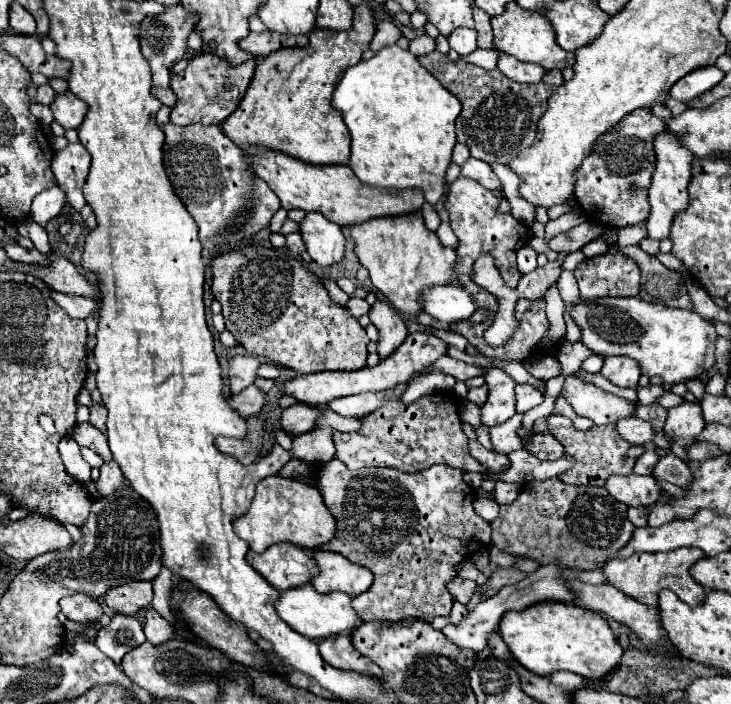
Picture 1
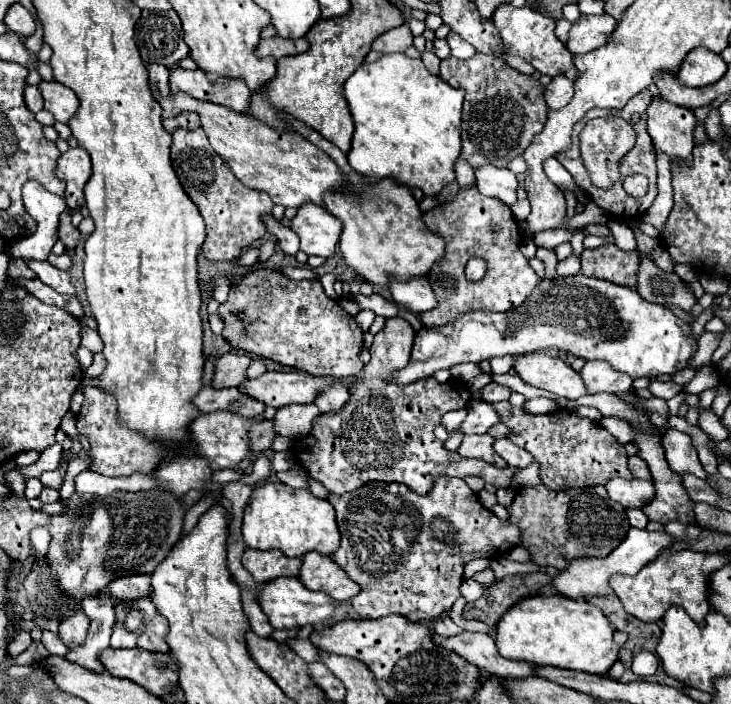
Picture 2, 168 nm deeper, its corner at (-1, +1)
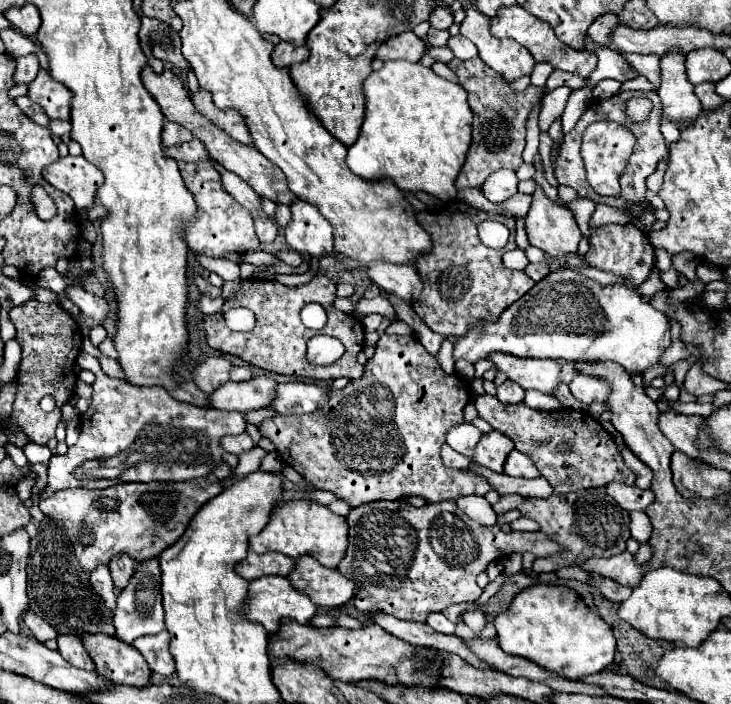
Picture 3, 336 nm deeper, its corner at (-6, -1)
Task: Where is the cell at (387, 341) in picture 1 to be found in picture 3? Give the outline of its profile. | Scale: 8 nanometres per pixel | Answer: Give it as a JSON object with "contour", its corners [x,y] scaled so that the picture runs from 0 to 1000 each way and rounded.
{"contour":[[[523,473],[517,487],[514,487],[514,499],[509,504],[509,510],[503,510],[501,521],[498,521],[498,533],[487,541],[479,541],[471,553],[462,553],[460,558],[454,558],[454,564],[449,564],[449,570],[432,581],[432,587],[421,587],[421,589],[378,589],[369,592],[364,598],[358,598],[353,604],[358,621],[367,621],[380,646],[389,652],[391,661],[397,661],[399,666],[405,666],[427,692],[440,695],[440,697],[454,697],[462,709],[473,712],[479,720],[490,720],[498,714],[509,714],[509,712],[520,712],[520,709],[547,709],[547,706],[558,706],[558,703],[572,703],[585,709],[588,714],[599,714],[599,712],[610,712],[610,709],[627,709],[629,703],[662,703],[665,697],[670,697],[670,689],[651,675],[637,675],[637,669],[624,669],[624,666],[613,666],[605,652],[602,652],[602,635],[607,632],[607,615],[618,607],[618,604],[629,604],[635,601],[635,578],[643,570],[643,558],[635,541],[627,538],[627,533],[610,533],[605,527],[605,521],[599,518],[596,507],[588,504],[577,487],[566,479],[550,479],[550,476],[528,476]]]}

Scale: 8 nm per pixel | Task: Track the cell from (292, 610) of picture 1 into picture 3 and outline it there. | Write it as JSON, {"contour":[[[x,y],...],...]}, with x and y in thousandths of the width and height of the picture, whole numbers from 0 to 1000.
{"contour":[[[356,820],[339,831],[339,879],[345,885],[356,885],[367,899],[378,899],[389,876],[405,879],[408,885],[421,885],[432,868],[435,862],[416,842],[399,837],[391,820]]]}

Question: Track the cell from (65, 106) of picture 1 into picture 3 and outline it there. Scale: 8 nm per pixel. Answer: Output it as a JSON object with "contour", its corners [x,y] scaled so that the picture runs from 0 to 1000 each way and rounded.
{"contour":[[[55,98],[49,112],[38,118],[38,138],[52,146],[68,169],[96,169],[98,132],[90,121],[74,115],[63,98]]]}

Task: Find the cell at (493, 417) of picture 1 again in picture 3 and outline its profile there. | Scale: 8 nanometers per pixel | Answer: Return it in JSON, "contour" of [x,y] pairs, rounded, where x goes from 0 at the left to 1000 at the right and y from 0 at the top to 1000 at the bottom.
{"contour":[[[632,601],[632,604],[624,604],[624,607],[618,607],[613,615],[610,615],[610,629],[621,638],[621,641],[627,641],[627,643],[632,643],[635,649],[640,649],[640,652],[646,652],[646,638],[651,635],[651,629],[657,626],[657,621],[659,621],[659,615],[646,604],[646,601]]]}

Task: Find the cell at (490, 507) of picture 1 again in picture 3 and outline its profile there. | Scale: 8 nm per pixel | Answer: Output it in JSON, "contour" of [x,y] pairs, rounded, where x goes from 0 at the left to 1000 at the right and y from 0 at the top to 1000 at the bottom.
{"contour":[[[711,734],[711,737],[700,740],[698,749],[703,754],[739,754],[739,746],[733,740],[728,740],[728,737],[720,737],[720,734]]]}

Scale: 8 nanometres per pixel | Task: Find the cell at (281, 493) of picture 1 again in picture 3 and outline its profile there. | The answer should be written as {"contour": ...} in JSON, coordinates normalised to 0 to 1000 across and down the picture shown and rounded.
{"contour":[[[397,712],[380,720],[367,746],[350,763],[342,763],[342,780],[353,788],[380,783],[399,794],[424,788],[443,805],[462,805],[476,777],[476,746],[473,737],[454,729],[449,720],[432,712]]]}

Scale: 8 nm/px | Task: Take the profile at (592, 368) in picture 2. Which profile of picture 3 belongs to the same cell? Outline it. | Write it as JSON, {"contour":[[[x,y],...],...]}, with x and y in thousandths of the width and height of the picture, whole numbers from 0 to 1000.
{"contour":[[[788,533],[780,544],[780,558],[793,570],[793,572],[813,572],[821,570],[826,572],[832,564],[832,547],[815,536],[804,536],[804,533]]]}

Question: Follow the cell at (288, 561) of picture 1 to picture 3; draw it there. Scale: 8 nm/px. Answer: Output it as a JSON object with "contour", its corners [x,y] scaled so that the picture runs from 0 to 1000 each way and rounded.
{"contour":[[[339,783],[339,791],[323,803],[323,814],[339,825],[361,820],[361,817],[394,817],[399,811],[402,797],[386,786],[361,786],[353,788]]]}

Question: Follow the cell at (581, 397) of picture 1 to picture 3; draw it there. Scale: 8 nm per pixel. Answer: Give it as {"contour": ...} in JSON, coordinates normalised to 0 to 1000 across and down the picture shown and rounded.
{"contour":[[[673,501],[668,507],[679,527],[687,527],[695,538],[709,544],[714,553],[733,553],[755,561],[758,550],[766,547],[766,516],[755,510],[717,510],[695,507],[692,501]]]}

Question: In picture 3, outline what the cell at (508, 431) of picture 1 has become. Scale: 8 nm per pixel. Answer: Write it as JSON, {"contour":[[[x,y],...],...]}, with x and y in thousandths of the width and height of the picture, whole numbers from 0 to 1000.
{"contour":[[[700,641],[689,658],[689,672],[700,675],[700,678],[720,678],[720,680],[731,680],[736,678],[736,666],[728,661],[728,655],[722,649],[717,649],[717,643],[711,641]]]}

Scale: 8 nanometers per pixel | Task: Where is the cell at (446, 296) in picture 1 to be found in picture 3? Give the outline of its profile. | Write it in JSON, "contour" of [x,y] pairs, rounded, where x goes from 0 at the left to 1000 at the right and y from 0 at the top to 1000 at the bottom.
{"contour":[[[514,374],[514,376],[501,376],[501,388],[520,411],[539,416],[558,430],[564,430],[575,422],[577,399],[575,399],[566,376]]]}

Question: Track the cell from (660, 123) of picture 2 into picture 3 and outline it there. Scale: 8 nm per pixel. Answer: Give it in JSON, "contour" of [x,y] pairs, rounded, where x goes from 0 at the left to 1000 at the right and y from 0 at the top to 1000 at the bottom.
{"contour":[[[917,70],[903,84],[906,118],[900,135],[906,141],[908,163],[922,175],[944,175],[960,158],[960,149],[949,132],[949,121],[938,109],[938,78],[930,70]]]}

